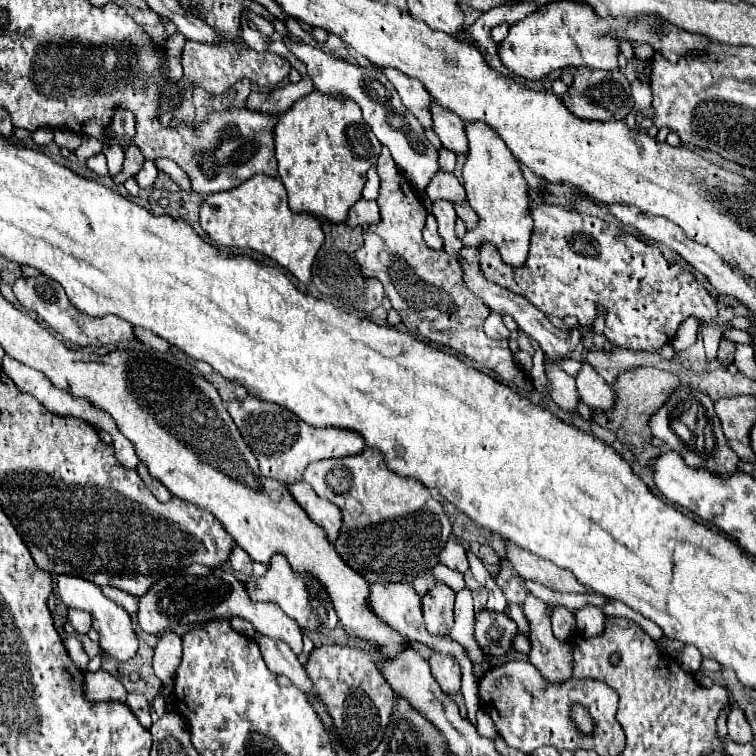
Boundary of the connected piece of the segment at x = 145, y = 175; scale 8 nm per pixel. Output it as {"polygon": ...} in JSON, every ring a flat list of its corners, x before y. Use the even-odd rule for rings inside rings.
{"polygon":[[146,160,146,164,142,166,142,170,136,174,136,182,138,182,140,188,148,188,148,186,154,184,156,176,158,176,158,168,154,166,154,162]]}

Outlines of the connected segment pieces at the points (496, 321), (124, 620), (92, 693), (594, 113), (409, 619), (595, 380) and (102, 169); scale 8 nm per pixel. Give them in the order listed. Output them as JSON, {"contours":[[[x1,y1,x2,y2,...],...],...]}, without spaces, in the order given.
{"contours":[[[490,314,490,318,486,318,484,322,484,332,490,336,490,338,510,338,510,330,504,326,502,322,502,316,500,314]],[[62,574,62,576,56,576,56,582,58,582,58,594,68,608,78,608,78,610,90,612,92,628,100,634,98,644,100,644,104,656,112,656,118,660,134,658,134,654,138,652,138,636,136,636,136,632,132,628,132,620,124,608,120,608,110,598,106,598,98,586,94,586,92,582,86,582,84,578]],[[102,669,94,673,85,673,82,688,86,692,86,698,90,698,92,702,100,702,100,700,102,702,104,700,124,702,126,700,126,690,122,682]],[[576,68,574,82,568,92,562,96,566,106,584,120,622,120,630,114,634,106,630,80,622,74,620,68,606,72,606,70,592,70,592,68]],[[370,584,370,610,382,622,398,630,410,642,426,644,432,650,444,650,446,638,434,638,428,634,420,610,420,596,408,584]],[[584,364,574,380,576,380,578,396,582,398,584,404,588,404,590,408,598,408,598,410,612,408,612,404,614,404,612,390,590,364]],[[100,152,100,154,94,154,86,160,86,166,90,170,94,170,98,176,106,176,108,174,108,168,106,168,106,156]]]}

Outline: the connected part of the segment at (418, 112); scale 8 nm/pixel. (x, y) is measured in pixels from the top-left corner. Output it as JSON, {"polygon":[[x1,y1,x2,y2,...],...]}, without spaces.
{"polygon":[[384,68,384,74,396,86,404,106,420,120,420,124,424,128,432,128,432,114,430,114,432,98,428,94,428,90,422,86,422,82,418,82,416,78,410,78,406,74,400,74,394,68]]}

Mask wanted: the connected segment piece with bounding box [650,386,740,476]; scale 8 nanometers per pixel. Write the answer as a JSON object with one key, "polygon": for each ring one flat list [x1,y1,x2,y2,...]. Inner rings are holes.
{"polygon":[[676,388,668,402,662,404,662,408,658,408,658,412,652,414,650,418,650,430,654,436,658,436,670,450,678,452,682,456,682,460,692,466,692,468,706,468,710,470,712,474,718,474,718,476,728,476,728,474,734,474,738,470,738,462,740,458,730,450,730,446,726,444,726,438,724,438,724,432,720,428,720,420,714,412,714,402,700,390,694,390,694,388],[680,420,682,424,688,426,688,430,692,432,692,440,688,444,684,444,672,430,672,422]]}

